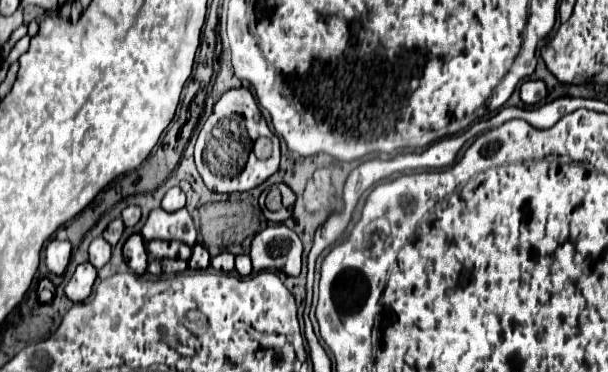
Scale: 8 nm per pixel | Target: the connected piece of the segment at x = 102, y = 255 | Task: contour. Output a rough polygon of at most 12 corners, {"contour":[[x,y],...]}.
{"contour":[[103,237],[89,245],[89,261],[101,269],[111,257]]}

